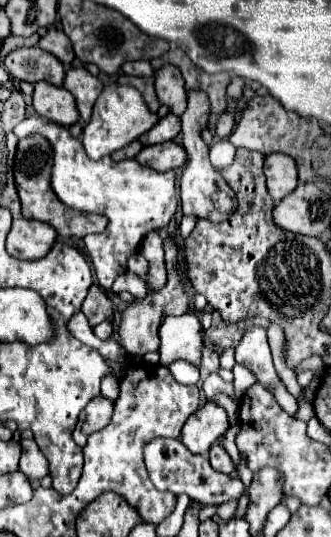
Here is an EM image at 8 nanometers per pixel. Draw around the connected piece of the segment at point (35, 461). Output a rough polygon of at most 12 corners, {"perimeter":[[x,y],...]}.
{"perimeter":[[21,431],[19,471],[29,479],[49,475],[47,459],[31,431]]}

